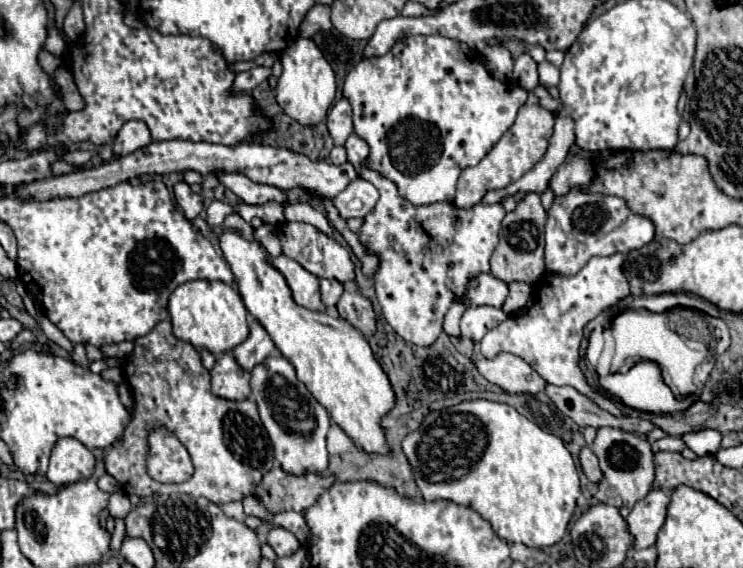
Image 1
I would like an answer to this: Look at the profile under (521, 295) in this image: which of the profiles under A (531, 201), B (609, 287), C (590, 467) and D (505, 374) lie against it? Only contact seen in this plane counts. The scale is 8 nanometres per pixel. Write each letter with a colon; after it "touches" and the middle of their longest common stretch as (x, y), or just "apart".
A: touches (520, 281)
B: touches (523, 305)
C: apart
D: apart

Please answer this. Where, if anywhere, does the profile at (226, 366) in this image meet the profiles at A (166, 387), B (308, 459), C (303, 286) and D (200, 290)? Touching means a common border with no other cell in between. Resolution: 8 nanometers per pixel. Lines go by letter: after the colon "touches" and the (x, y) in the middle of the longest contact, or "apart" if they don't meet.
A: touches (223, 397)
B: touches (250, 385)
C: apart
D: touches (224, 353)

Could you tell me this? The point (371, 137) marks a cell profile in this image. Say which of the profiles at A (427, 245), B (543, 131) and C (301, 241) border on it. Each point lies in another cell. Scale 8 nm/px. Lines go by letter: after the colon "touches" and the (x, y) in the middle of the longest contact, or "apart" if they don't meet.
A: touches (391, 179)
B: touches (487, 153)
C: apart

